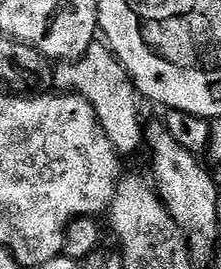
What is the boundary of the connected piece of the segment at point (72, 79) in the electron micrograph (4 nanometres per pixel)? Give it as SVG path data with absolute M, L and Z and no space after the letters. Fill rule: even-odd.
M96 41L74 61L60 62L54 68L54 85L58 92L78 93L90 102L116 150L123 153L134 147L135 126L139 123L137 90L127 69L104 42Z

